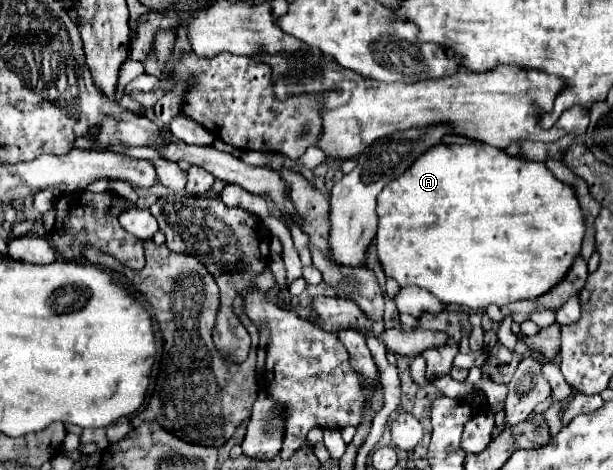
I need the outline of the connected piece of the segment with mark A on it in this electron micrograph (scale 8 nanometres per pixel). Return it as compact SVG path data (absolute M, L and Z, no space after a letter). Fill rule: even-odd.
M438 145L428 151L428 155L420 157L406 173L402 173L398 179L388 183L382 193L378 195L378 233L374 239L378 261L382 265L382 271L386 277L392 277L398 281L400 287L416 285L426 291L430 291L436 299L440 299L446 305L454 307L468 307L468 309L486 309L490 303L496 303L498 307L510 305L520 299L534 299L538 295L544 295L550 291L568 271L574 257L580 253L582 237L584 237L584 215L580 209L580 203L576 199L576 193L570 185L558 181L544 163L526 161L520 157L510 157L502 149L496 147L476 147L476 145Z

